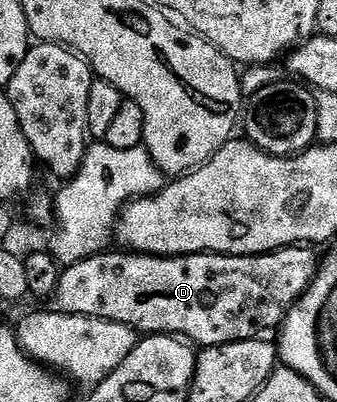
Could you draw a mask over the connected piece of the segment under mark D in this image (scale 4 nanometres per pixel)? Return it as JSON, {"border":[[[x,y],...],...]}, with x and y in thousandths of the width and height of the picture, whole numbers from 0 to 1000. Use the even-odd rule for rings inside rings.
{"border":[[[893,609],[852,612],[843,622],[819,622],[795,632],[525,632],[507,642],[478,642],[460,632],[412,632],[407,627],[359,627],[362,632],[326,632],[306,627],[279,632],[270,642],[243,642],[231,652],[211,652],[172,684],[172,711],[160,721],[154,754],[163,774],[190,781],[246,781],[276,791],[306,791],[332,796],[356,806],[380,806],[392,818],[421,836],[451,831],[501,831],[507,836],[537,836],[561,846],[579,863],[608,866],[617,861],[662,861],[680,851],[721,851],[739,841],[763,841],[786,833],[786,821],[822,823],[840,796],[887,746],[902,736],[902,726],[932,701],[944,684],[950,659],[947,634],[932,634],[920,617],[899,617]]]}

